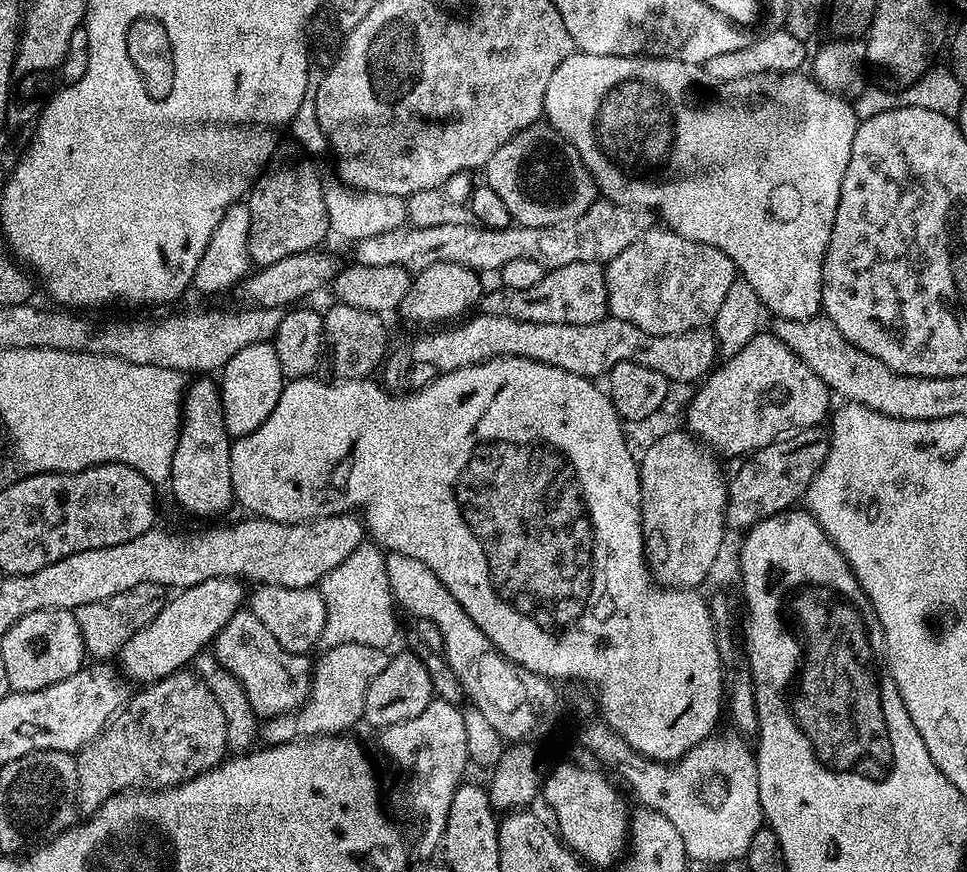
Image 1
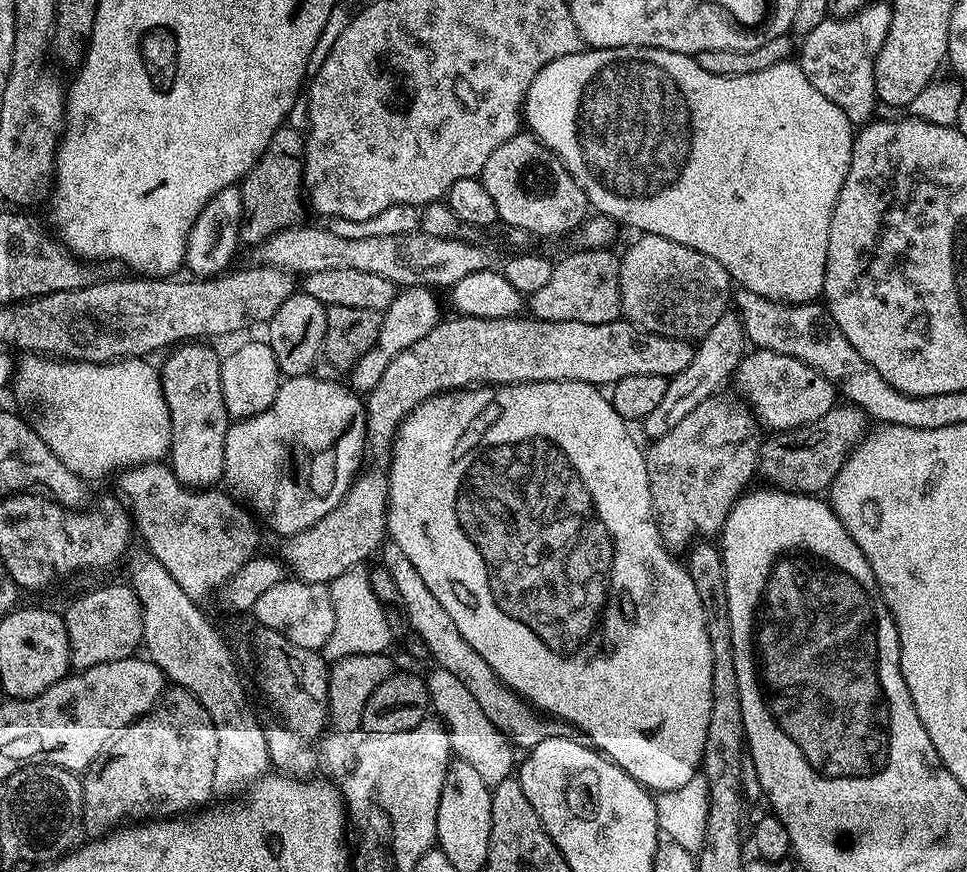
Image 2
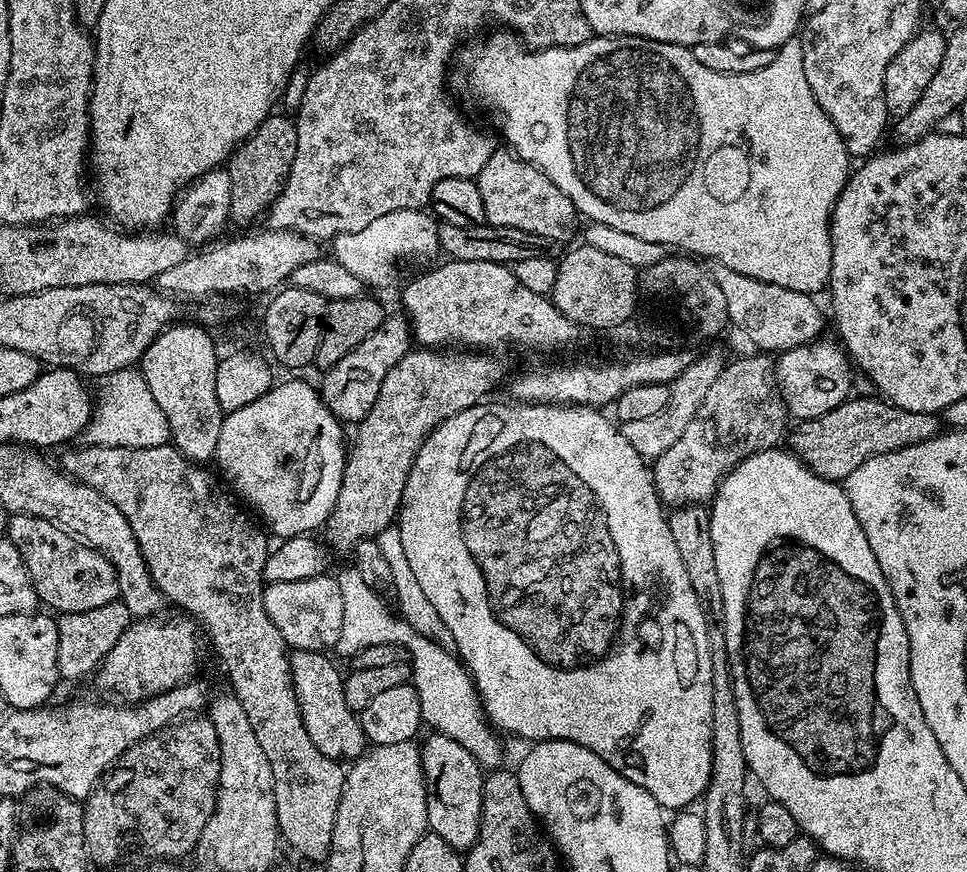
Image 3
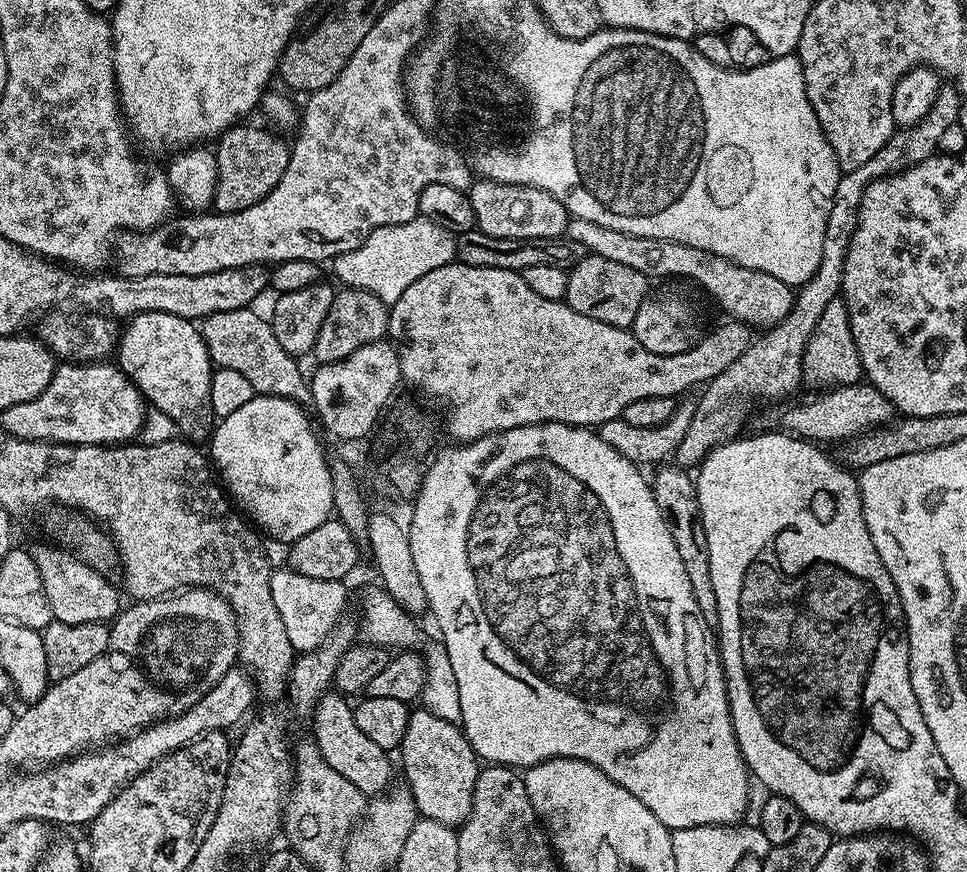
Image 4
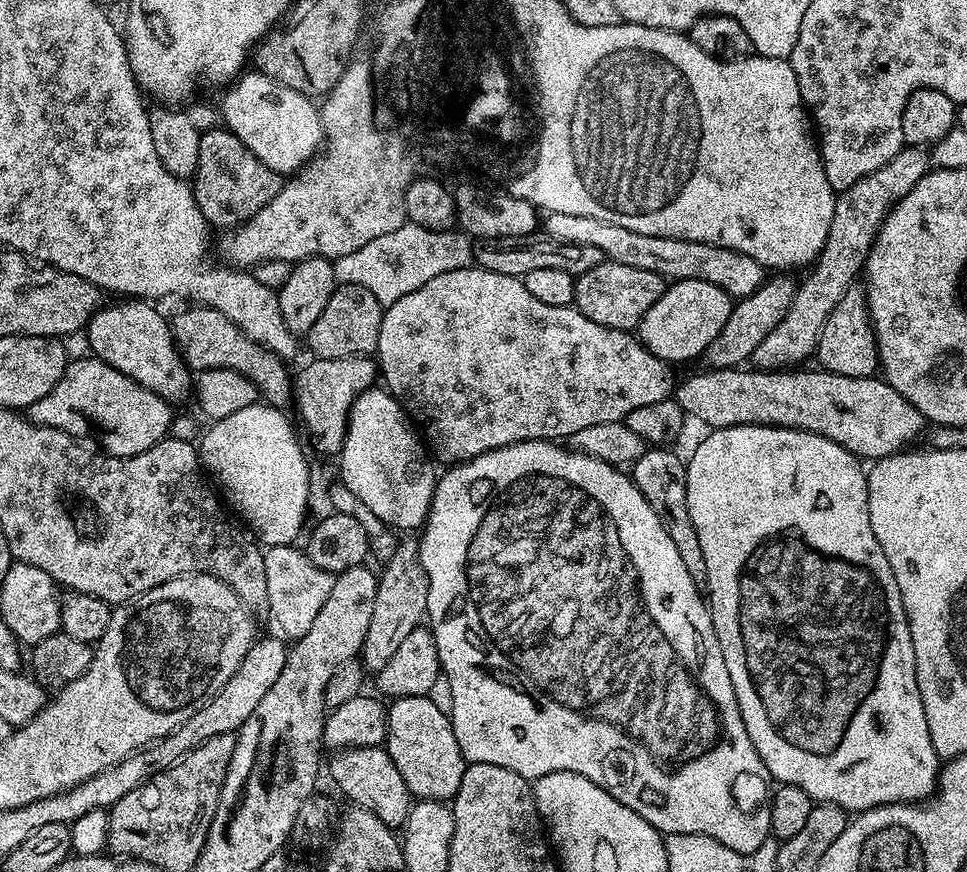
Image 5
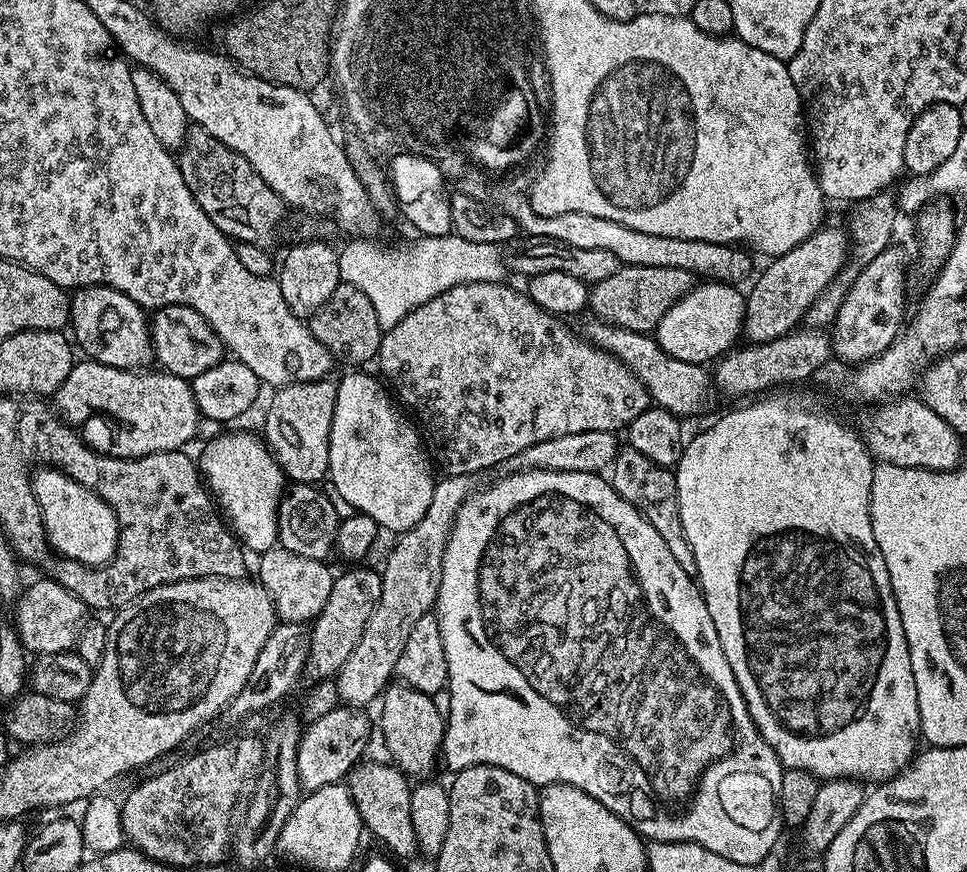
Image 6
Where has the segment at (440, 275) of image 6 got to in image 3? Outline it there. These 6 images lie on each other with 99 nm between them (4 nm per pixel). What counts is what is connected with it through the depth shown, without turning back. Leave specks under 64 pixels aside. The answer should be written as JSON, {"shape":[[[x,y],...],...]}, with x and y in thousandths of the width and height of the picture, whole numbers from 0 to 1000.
{"shape":[[[406,241],[404,245],[395,245],[395,250],[387,250],[378,264],[345,272],[341,276],[342,292],[382,331],[401,330],[410,321],[410,298],[443,298],[455,289],[454,263],[455,257],[446,242]]]}

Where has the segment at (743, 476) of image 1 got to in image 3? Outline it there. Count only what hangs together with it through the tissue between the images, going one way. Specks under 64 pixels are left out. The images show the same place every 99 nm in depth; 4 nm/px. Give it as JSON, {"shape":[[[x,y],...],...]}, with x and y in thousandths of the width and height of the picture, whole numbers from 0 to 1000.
{"shape":[[[878,456],[868,463],[858,475],[850,475],[846,482],[826,483],[818,492],[817,517],[839,541],[855,550],[873,552],[891,530],[908,521],[920,521],[949,507],[958,507],[971,500],[974,482],[967,472],[942,472],[919,463],[913,456],[884,459]]]}

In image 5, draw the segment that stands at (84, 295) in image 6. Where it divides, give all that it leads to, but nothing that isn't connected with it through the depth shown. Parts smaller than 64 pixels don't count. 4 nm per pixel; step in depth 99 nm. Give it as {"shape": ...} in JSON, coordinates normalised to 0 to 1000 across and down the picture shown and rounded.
{"shape":[[[132,342],[128,349],[109,347],[91,367],[89,384],[91,384],[91,394],[95,398],[94,407],[100,413],[108,413],[118,424],[133,431],[139,438],[143,438],[153,450],[163,452],[170,459],[183,461],[190,453],[198,451],[201,445],[201,431],[194,420],[194,414],[190,412],[181,385],[178,384],[178,373],[175,364],[169,362],[164,358],[164,352],[150,346],[144,342]]]}

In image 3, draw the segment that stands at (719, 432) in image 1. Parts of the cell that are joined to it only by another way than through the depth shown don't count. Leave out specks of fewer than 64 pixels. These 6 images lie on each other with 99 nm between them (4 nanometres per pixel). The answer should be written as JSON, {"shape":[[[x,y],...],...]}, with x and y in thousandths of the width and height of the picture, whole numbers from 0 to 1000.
{"shape":[[[863,389],[860,390],[839,390],[801,409],[800,439],[820,483],[846,482],[850,475],[858,475],[858,470],[878,458],[883,424],[874,400]]]}

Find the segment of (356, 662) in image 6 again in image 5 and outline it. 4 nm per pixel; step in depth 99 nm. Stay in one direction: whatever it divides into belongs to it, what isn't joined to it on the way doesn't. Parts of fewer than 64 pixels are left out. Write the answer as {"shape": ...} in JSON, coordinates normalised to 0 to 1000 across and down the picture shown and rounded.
{"shape":[[[429,618],[411,623],[410,635],[400,643],[397,657],[392,657],[391,681],[387,690],[387,704],[383,708],[383,722],[374,744],[374,761],[382,772],[388,773],[403,759],[407,745],[412,745],[424,722],[435,719],[443,700],[443,664],[434,643],[434,630]]]}

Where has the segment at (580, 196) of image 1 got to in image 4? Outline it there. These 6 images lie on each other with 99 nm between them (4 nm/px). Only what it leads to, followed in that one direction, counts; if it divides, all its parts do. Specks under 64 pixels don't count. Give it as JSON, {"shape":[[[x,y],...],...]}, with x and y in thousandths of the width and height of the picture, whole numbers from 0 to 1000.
{"shape":[[[493,205],[483,217],[484,231],[492,251],[491,260],[507,268],[507,273],[536,273],[537,275],[574,275],[587,264],[586,241],[568,220],[546,211],[516,211],[510,206]]]}

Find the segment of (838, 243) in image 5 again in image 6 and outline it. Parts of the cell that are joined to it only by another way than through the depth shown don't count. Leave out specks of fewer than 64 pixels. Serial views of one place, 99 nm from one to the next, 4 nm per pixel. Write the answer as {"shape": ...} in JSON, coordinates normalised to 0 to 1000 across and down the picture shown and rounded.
{"shape":[[[915,218],[907,221],[906,225],[899,226],[898,229],[882,233],[880,239],[881,244],[877,248],[877,257],[875,256],[879,276],[879,297],[873,304],[873,308],[865,315],[865,322],[838,351],[834,364],[835,375],[852,378],[859,374],[865,367],[867,356],[871,351],[883,319],[887,319],[889,311],[896,305],[900,305],[900,300],[904,300],[904,296],[908,296],[908,291],[912,291],[912,287],[916,287],[918,281],[923,279],[922,265],[927,261],[929,237],[928,226],[921,219]]]}

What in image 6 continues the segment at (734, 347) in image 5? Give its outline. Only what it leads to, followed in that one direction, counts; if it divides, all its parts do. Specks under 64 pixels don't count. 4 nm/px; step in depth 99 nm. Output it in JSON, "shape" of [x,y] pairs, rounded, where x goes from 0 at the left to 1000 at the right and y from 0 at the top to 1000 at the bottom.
{"shape":[[[849,260],[847,266],[834,273],[834,278],[825,278],[825,282],[821,287],[795,297],[790,313],[786,318],[783,315],[777,322],[777,326],[779,325],[778,336],[775,334],[769,345],[769,380],[767,385],[772,393],[791,394],[800,388],[809,388],[814,381],[820,380],[835,364],[840,347],[865,322],[865,315],[873,308],[873,304],[879,297],[879,276],[877,267],[872,260],[856,260]]]}

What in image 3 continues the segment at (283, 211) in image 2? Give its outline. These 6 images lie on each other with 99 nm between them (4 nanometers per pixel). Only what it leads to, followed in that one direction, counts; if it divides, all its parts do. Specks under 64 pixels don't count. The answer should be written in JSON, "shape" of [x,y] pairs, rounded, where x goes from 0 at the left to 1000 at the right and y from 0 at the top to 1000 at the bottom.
{"shape":[[[282,131],[275,134],[271,144],[240,175],[234,188],[238,200],[238,252],[243,257],[261,257],[272,249],[281,233],[292,222],[300,190],[304,190],[304,177],[308,172],[308,149],[301,132]]]}

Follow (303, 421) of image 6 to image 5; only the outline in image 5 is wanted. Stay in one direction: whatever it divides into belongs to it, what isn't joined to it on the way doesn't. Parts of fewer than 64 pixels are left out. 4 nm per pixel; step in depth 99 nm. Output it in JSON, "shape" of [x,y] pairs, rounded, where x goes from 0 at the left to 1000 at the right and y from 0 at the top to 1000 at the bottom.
{"shape":[[[363,408],[353,413],[322,414],[304,436],[304,468],[314,481],[314,491],[323,499],[327,514],[344,525],[351,524],[360,495],[360,481],[367,459],[384,446],[391,436],[391,417],[380,408]]]}

